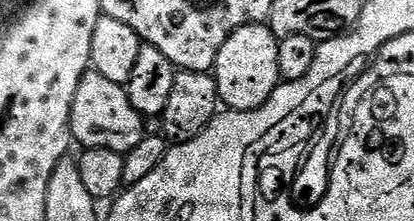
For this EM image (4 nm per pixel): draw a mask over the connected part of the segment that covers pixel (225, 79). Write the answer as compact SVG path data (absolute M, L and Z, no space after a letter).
M266 24L242 26L228 36L212 71L221 105L226 110L255 110L270 99L272 92L280 85L276 64L279 41Z

